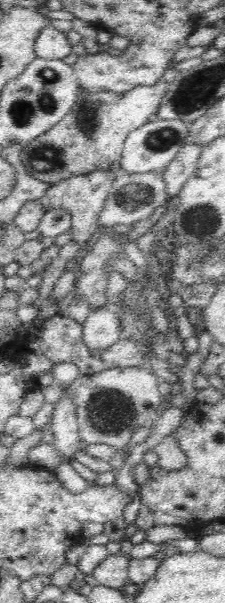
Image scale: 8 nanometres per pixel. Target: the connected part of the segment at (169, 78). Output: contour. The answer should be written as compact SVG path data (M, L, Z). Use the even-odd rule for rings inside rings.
M170 61L168 69L153 86L137 86L125 93L89 93L79 89L71 111L57 125L25 147L22 158L28 174L51 184L78 173L109 170L115 161L122 158L126 138L132 131L154 118L159 111L167 88L177 76L175 65L175 62Z

